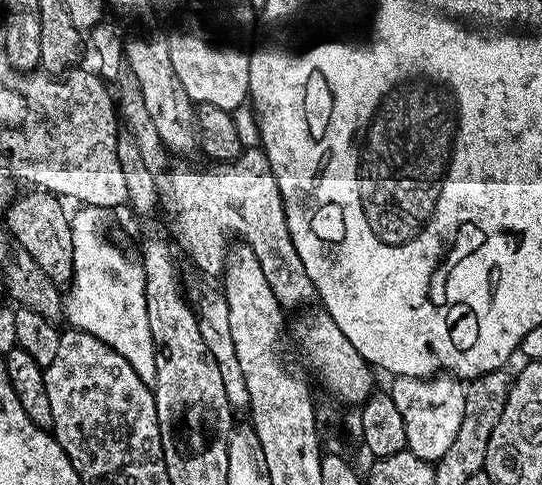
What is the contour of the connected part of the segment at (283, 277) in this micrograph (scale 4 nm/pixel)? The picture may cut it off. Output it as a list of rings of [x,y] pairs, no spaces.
[[[255,146],[246,148],[232,162],[213,163],[209,169],[191,169],[183,167],[175,170],[165,195],[171,198],[171,211],[175,214],[175,223],[179,226],[179,239],[187,246],[191,259],[207,275],[222,276],[229,254],[227,238],[231,234],[240,235],[242,242],[253,249],[257,261],[261,261],[261,273],[265,273],[265,281],[269,281],[269,289],[277,297],[279,306],[284,309],[303,307],[310,299],[316,298],[313,281],[309,281],[309,273],[305,273],[305,265],[301,265],[301,257],[297,257],[297,248],[293,245],[293,237],[289,237],[289,221],[285,217],[285,205],[281,197],[281,189],[277,189],[277,179],[269,164],[268,155],[262,148]]]

